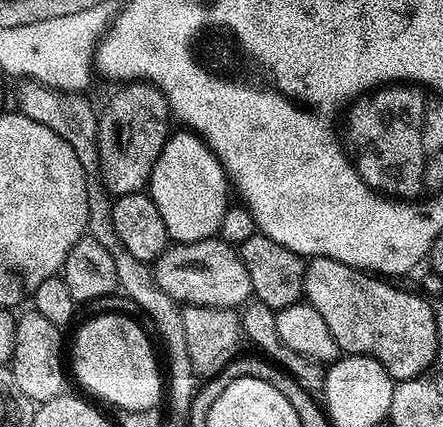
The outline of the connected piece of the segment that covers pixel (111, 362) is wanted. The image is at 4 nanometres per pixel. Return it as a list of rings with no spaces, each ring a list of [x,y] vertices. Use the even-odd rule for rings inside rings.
[[[104,313],[101,317],[92,317],[76,333],[76,338],[70,341],[70,373],[76,376],[76,381],[85,389],[85,394],[91,395],[97,402],[105,401],[108,405],[116,405],[117,410],[146,411],[155,409],[162,401],[162,365],[156,362],[156,353],[152,350],[152,341],[144,334],[144,329],[136,321],[123,317],[120,313]]]

